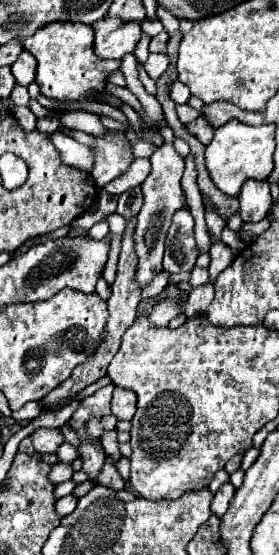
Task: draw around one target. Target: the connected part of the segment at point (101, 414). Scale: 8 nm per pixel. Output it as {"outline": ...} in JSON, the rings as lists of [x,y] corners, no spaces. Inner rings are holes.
{"outline":[[[107,385],[107,387],[99,389],[97,393],[93,393],[91,397],[85,397],[69,419],[69,427],[79,435],[79,443],[81,443],[79,445],[79,455],[83,457],[83,469],[89,471],[91,479],[97,477],[97,473],[101,471],[103,461],[105,461],[105,453],[103,453],[99,441],[101,441],[103,433],[109,431],[109,429],[115,429],[113,423],[117,423],[117,417],[111,413],[111,393],[113,393],[113,389],[115,389],[113,385]]]}

